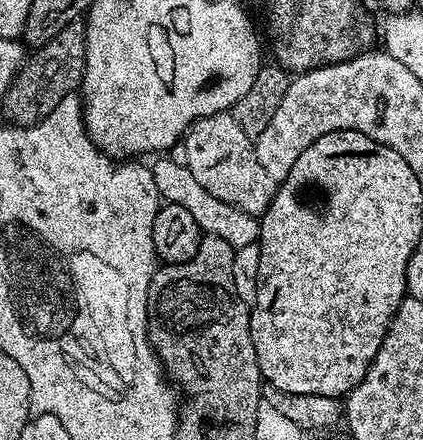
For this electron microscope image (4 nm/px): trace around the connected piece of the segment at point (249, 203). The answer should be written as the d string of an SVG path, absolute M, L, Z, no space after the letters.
M232 112L207 115L194 121L183 138L184 145L184 165L199 183L203 183L207 192L215 195L215 199L223 199L223 203L234 205L244 213L260 215L267 211L277 194L278 182L263 171L254 142L245 134L243 127L239 127Z

